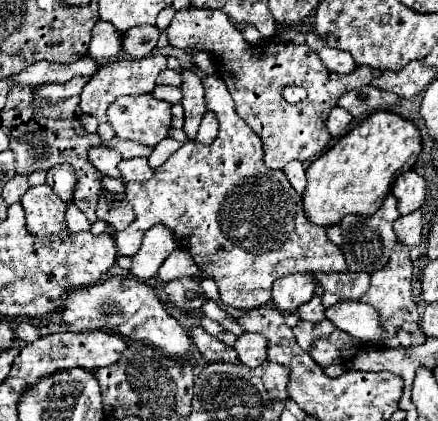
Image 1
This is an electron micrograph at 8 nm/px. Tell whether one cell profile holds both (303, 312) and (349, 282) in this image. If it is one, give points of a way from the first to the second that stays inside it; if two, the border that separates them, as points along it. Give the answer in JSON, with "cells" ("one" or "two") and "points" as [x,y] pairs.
{"cells":"two","points":[[319,286],[322,286],[324,288],[322,303],[327,310]]}

